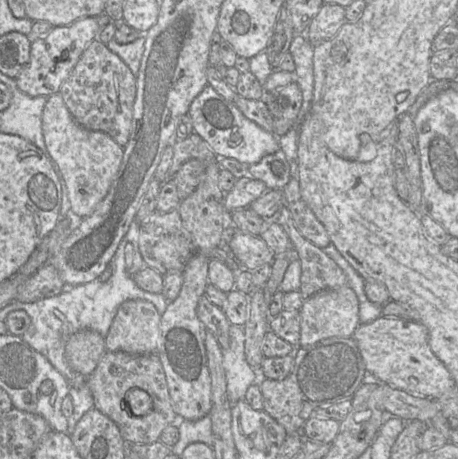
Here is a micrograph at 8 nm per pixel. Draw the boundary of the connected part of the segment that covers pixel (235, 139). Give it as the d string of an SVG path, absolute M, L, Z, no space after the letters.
M207 84L191 103L188 115L196 132L216 156L238 160L244 165L259 162L265 155L280 149L278 137L246 118L233 102L226 100Z

